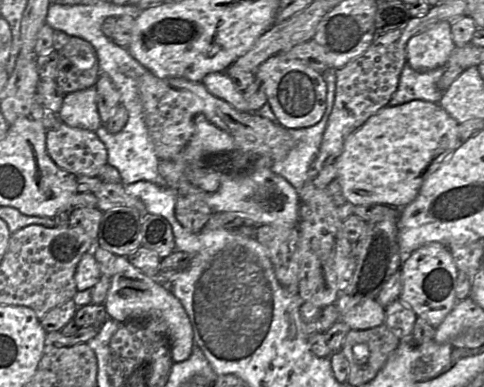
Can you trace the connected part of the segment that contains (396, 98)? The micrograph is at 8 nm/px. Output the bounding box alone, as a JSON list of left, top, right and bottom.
[388,63,446,106]

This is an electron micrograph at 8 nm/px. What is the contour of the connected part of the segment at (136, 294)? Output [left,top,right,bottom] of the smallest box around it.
[103,256,194,362]

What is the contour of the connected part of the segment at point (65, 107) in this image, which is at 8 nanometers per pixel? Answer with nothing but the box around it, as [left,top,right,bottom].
[57,86,102,132]

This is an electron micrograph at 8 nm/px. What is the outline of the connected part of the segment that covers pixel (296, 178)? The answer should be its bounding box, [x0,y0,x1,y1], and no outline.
[271,69,336,190]

